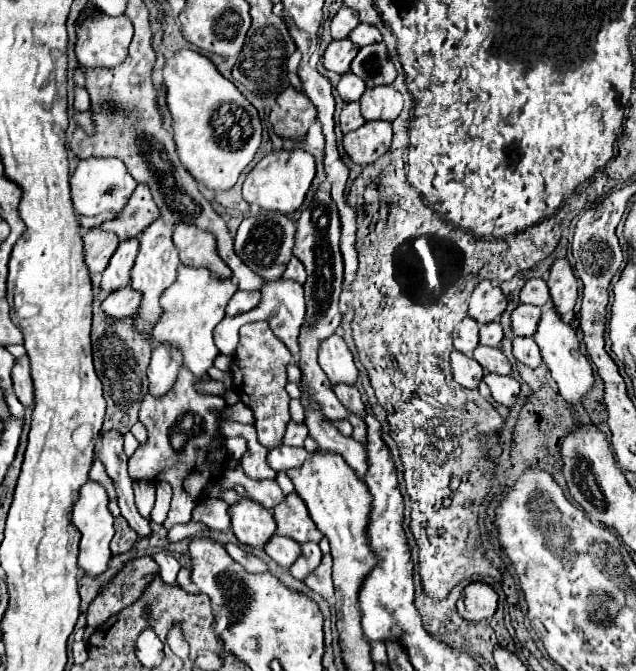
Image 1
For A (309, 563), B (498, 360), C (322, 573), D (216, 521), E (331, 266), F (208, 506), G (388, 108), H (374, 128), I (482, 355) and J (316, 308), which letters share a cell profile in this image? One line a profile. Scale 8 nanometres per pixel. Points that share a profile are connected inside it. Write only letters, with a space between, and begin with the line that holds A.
A
B I
C
D F
E J
G
H

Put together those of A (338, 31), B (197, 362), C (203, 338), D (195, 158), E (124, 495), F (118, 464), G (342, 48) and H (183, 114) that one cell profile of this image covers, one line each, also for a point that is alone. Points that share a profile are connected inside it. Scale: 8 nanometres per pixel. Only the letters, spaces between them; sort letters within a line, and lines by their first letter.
A
B C
D H
E F
G

